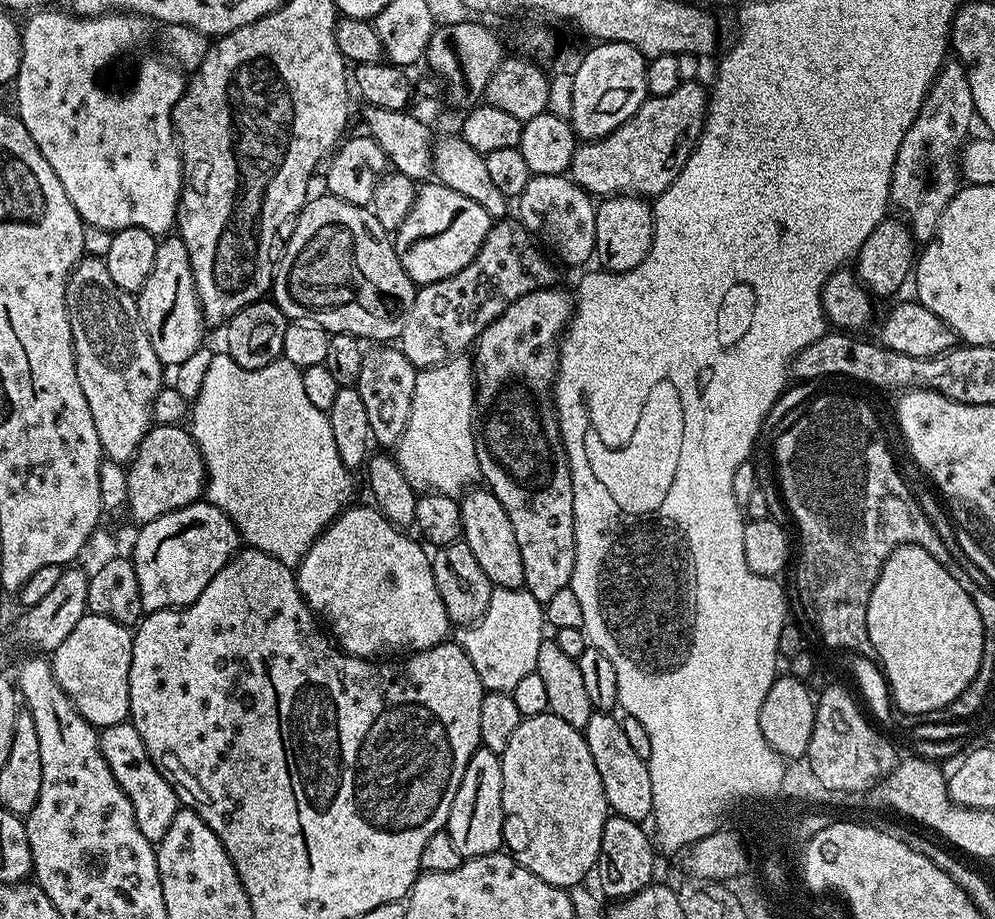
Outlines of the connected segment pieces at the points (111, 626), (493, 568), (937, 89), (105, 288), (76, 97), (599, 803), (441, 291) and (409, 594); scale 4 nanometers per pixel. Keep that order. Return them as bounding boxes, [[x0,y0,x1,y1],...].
[[50,614,132,730],[460,486,524,588],[891,58,975,242],[64,259,165,461],[14,10,185,238],[499,711,610,890],[398,219,557,370],[295,503,450,658]]

